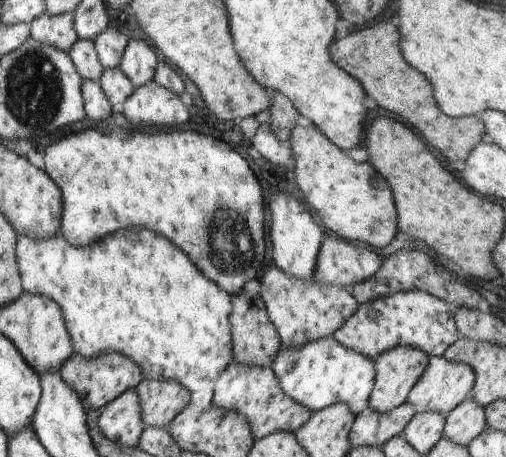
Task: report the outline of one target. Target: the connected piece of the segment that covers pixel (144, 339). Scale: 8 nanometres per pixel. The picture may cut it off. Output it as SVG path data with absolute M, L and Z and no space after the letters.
M142 227L142 229L124 229L110 233L104 237L104 241L96 241L94 245L88 247L72 247L66 243L62 237L63 233L58 231L54 236L44 238L32 238L26 234L20 236L20 273L24 273L24 292L31 294L42 294L52 298L54 301L60 301L64 305L63 317L68 317L67 329L72 329L72 337L76 337L76 354L85 358L93 358L106 352L118 352L130 357L135 364L140 365L143 373L143 379L156 378L159 380L174 380L181 383L191 395L190 403L202 413L213 408L213 395L216 380L224 373L228 364L233 360L233 343L230 333L229 317L232 311L230 293L224 291L215 281L208 281L196 265L186 257L184 251L180 251L172 241L166 237Z

